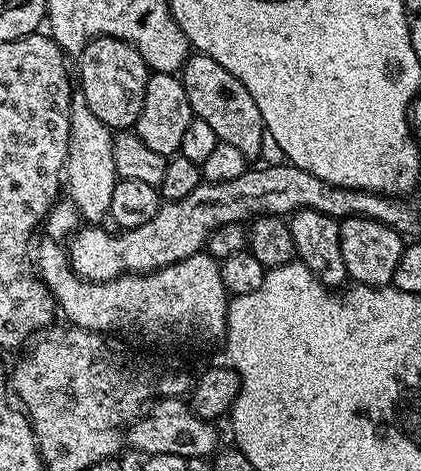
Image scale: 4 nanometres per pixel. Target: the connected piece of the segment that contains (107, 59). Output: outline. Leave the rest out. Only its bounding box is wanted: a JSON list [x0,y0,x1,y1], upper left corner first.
[76,37,151,131]

